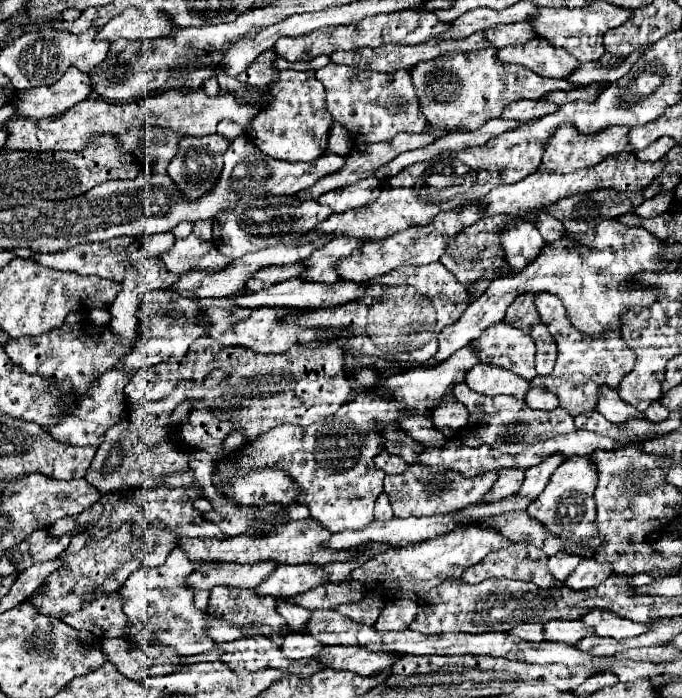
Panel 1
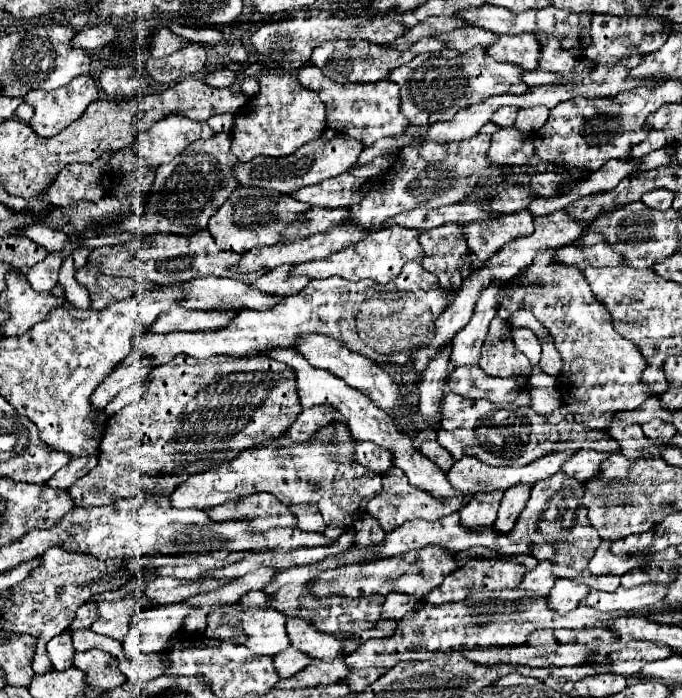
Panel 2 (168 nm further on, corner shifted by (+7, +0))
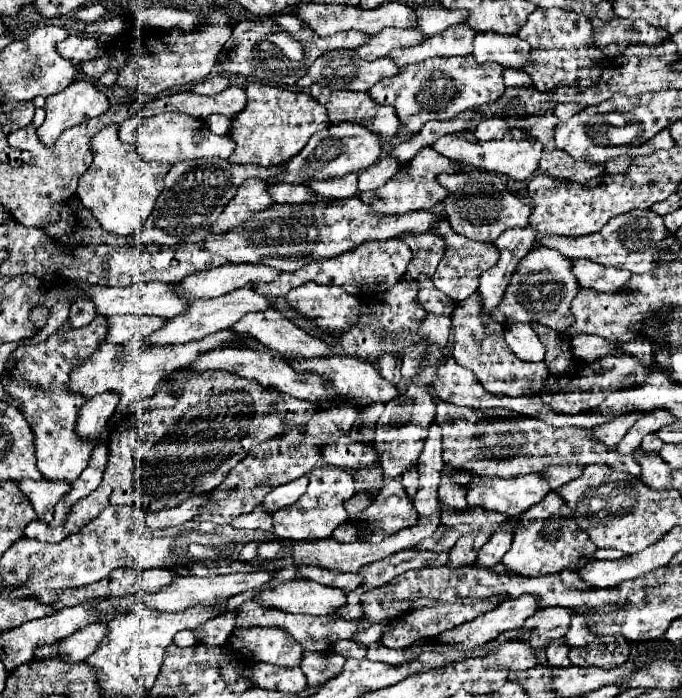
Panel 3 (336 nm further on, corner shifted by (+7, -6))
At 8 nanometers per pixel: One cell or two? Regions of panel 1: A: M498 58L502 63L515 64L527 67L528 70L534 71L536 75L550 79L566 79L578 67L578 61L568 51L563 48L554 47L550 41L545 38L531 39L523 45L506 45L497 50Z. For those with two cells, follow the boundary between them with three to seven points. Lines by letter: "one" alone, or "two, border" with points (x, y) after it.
A: one

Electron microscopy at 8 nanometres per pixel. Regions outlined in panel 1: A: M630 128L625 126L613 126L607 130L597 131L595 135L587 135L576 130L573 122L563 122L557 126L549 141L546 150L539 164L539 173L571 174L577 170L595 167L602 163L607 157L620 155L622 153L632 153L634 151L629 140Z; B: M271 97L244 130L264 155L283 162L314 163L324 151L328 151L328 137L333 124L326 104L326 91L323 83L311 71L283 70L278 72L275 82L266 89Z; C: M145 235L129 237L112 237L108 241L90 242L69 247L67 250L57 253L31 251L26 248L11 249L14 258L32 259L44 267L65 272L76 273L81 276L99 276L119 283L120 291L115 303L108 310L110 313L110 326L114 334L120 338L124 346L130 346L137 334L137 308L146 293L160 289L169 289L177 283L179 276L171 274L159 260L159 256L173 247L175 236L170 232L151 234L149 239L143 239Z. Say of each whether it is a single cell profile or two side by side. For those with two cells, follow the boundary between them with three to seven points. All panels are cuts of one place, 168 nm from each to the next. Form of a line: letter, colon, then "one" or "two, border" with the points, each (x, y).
A: one
B: one
C: one

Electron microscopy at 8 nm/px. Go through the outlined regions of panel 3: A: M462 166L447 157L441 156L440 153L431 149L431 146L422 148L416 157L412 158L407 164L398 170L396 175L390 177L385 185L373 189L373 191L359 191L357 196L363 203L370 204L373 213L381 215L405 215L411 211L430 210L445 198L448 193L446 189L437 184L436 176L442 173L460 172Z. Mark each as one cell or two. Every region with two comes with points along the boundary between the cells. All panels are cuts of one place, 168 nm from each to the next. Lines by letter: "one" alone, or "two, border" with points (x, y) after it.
A: one

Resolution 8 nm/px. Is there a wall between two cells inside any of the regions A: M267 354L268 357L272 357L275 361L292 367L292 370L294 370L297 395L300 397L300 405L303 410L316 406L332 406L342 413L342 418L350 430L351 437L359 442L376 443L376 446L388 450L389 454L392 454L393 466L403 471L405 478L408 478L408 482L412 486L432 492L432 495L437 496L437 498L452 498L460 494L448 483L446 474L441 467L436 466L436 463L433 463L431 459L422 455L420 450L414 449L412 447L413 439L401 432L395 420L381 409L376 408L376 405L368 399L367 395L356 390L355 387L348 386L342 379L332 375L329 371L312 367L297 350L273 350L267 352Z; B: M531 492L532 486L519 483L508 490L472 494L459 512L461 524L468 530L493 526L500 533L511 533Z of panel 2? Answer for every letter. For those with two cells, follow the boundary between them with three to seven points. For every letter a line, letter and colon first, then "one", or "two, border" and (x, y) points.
A: one
B: two, border (505, 490), (498, 505), (493, 526)

